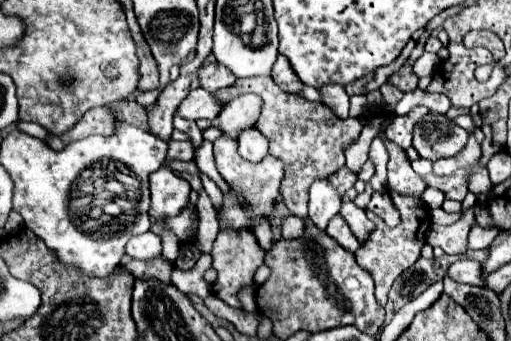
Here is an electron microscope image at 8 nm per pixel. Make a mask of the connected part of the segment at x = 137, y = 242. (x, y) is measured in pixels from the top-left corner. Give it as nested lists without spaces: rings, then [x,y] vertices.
[[[152,231],[142,233],[142,235],[136,235],[136,237],[132,237],[132,239],[128,241],[126,253],[128,253],[132,259],[138,259],[138,261],[156,259],[156,255],[162,253],[160,237],[154,235]]]

